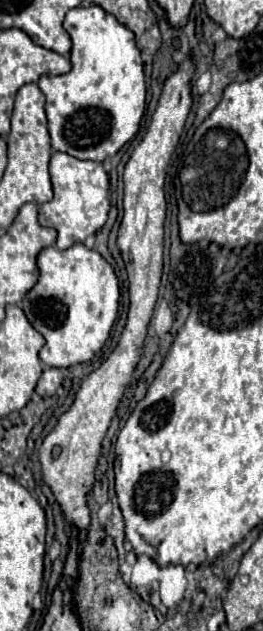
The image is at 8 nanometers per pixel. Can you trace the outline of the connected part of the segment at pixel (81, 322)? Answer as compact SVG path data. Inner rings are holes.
M82 242L66 250L48 246L38 254L40 278L24 296L22 310L30 324L44 336L46 344L40 350L44 366L70 368L92 360L110 336L112 324L118 316L120 288L112 266Z

